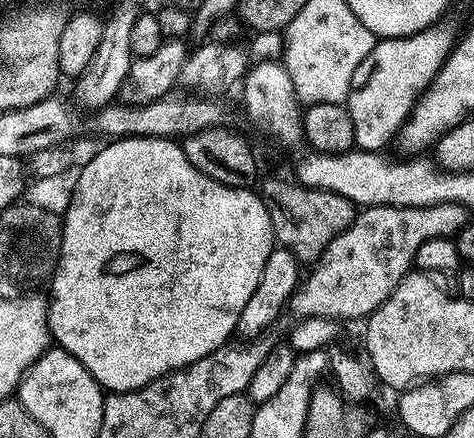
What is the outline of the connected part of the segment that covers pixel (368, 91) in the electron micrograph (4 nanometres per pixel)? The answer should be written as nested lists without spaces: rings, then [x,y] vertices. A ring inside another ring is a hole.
[[[431,27],[412,37],[383,37],[375,40],[372,51],[368,51],[368,59],[364,59],[360,67],[356,67],[356,75],[352,75],[350,94],[346,96],[344,104],[350,112],[354,144],[359,150],[368,153],[385,150],[385,145],[393,137],[395,140],[396,134],[406,124],[414,106],[437,77],[455,44],[456,37],[450,33],[441,33],[440,30],[441,28]]]

